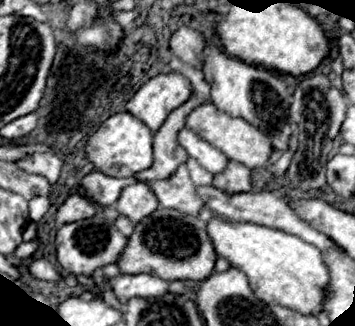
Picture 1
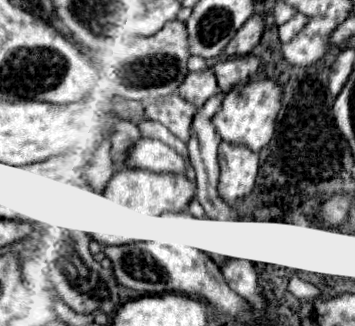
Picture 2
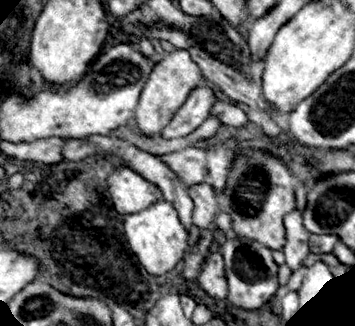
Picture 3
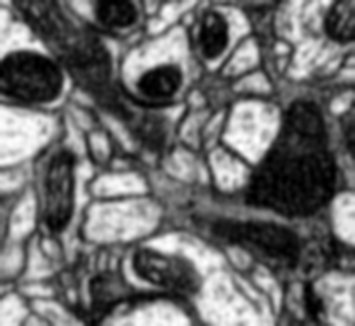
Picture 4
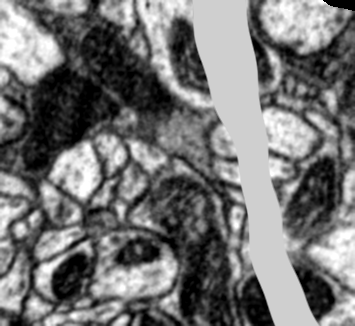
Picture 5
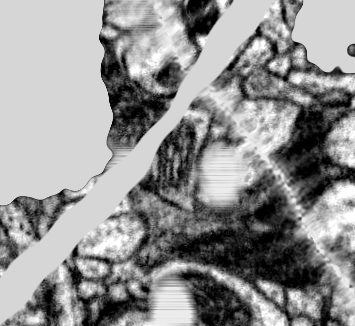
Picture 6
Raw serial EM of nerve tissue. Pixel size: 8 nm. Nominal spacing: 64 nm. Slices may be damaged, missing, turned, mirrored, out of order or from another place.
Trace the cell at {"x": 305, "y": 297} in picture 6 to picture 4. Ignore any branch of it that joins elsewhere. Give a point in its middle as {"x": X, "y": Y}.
{"x": 261, "y": 276}

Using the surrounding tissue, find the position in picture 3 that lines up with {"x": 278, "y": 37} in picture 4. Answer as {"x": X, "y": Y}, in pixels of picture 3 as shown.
{"x": 209, "y": 321}

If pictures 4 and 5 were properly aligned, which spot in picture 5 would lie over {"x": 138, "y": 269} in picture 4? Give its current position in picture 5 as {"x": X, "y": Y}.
{"x": 273, "y": 76}

